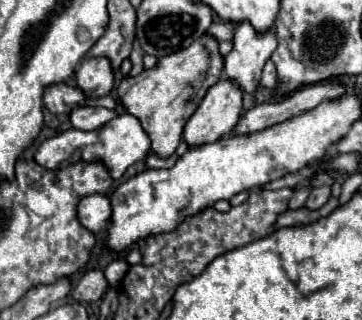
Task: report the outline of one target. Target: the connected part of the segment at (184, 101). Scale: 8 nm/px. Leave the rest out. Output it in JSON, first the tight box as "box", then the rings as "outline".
{"box":[117,36,223,158],"outline":[[[201,36],[201,40],[195,40],[189,48],[163,56],[155,68],[143,70],[137,76],[125,76],[117,86],[117,96],[123,110],[141,122],[151,140],[153,154],[159,158],[169,158],[181,142],[185,122],[197,110],[207,90],[221,78],[223,56],[219,54],[217,40]]]}

